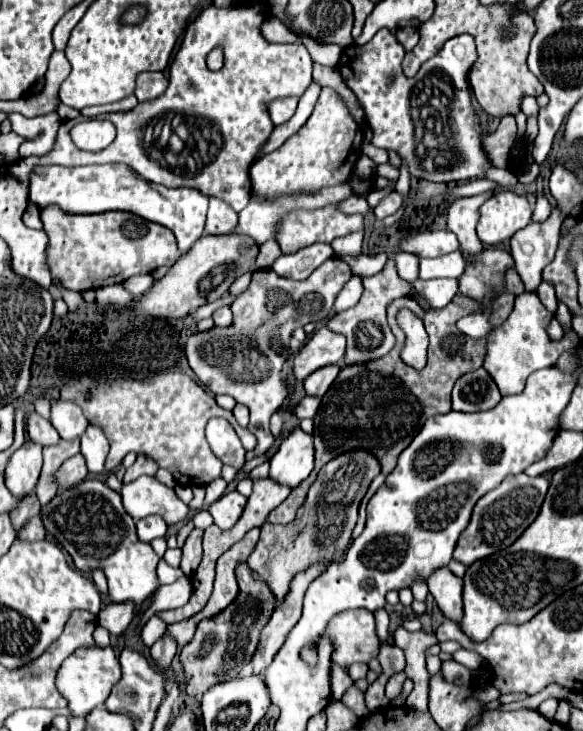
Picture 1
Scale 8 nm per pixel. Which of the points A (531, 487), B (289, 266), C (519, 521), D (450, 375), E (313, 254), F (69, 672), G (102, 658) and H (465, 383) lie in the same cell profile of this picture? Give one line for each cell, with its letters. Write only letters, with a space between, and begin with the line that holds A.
A C
B E
D
F G
H

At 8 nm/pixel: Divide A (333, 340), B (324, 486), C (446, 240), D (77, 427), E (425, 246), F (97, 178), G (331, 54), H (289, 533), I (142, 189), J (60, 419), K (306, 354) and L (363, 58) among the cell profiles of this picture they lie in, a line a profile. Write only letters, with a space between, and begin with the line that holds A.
A K
B H
C E
D J
F I
G
L

